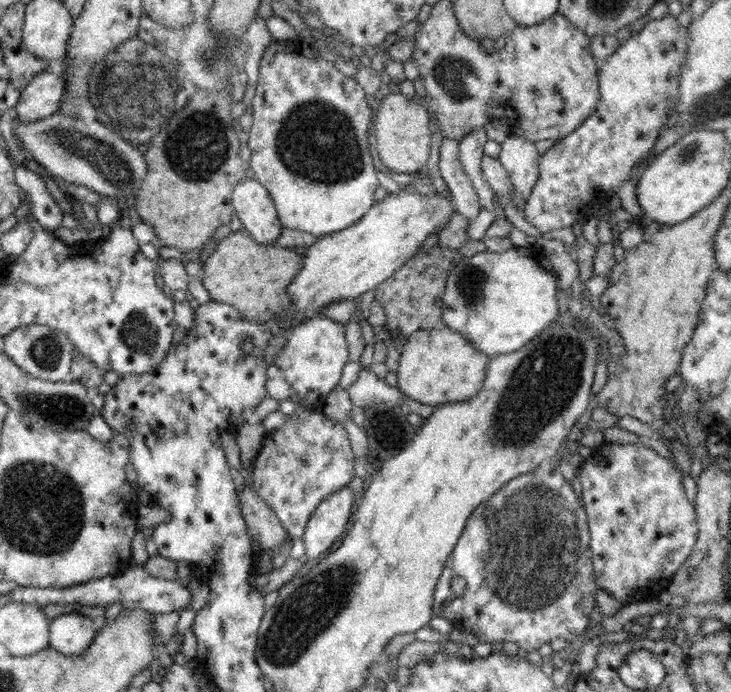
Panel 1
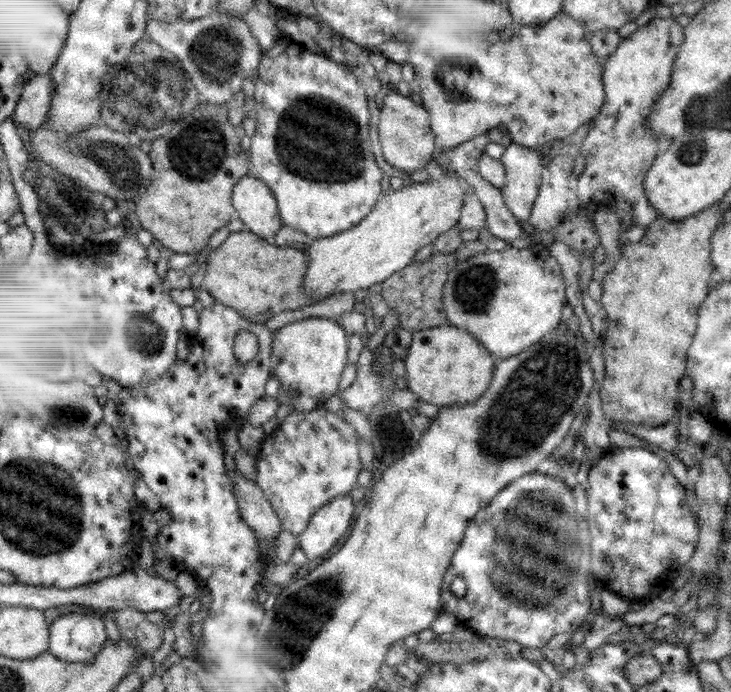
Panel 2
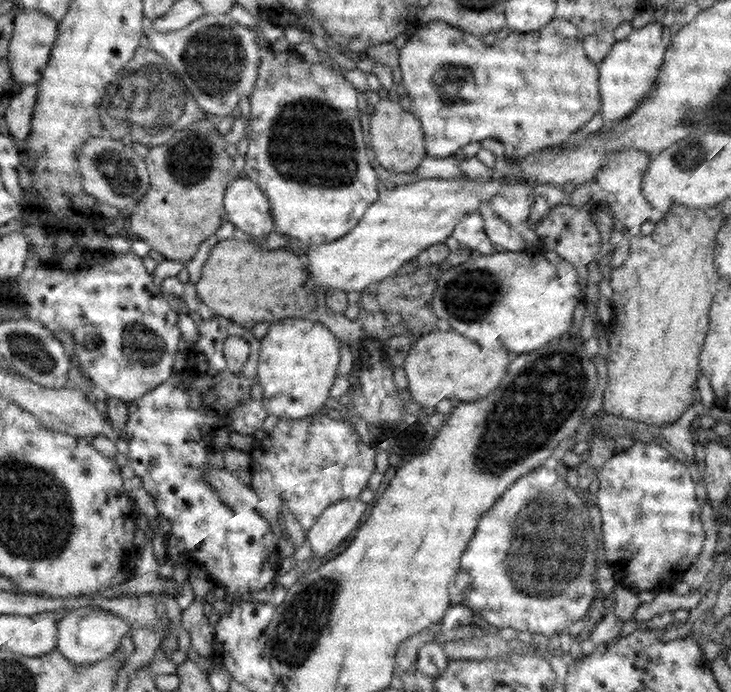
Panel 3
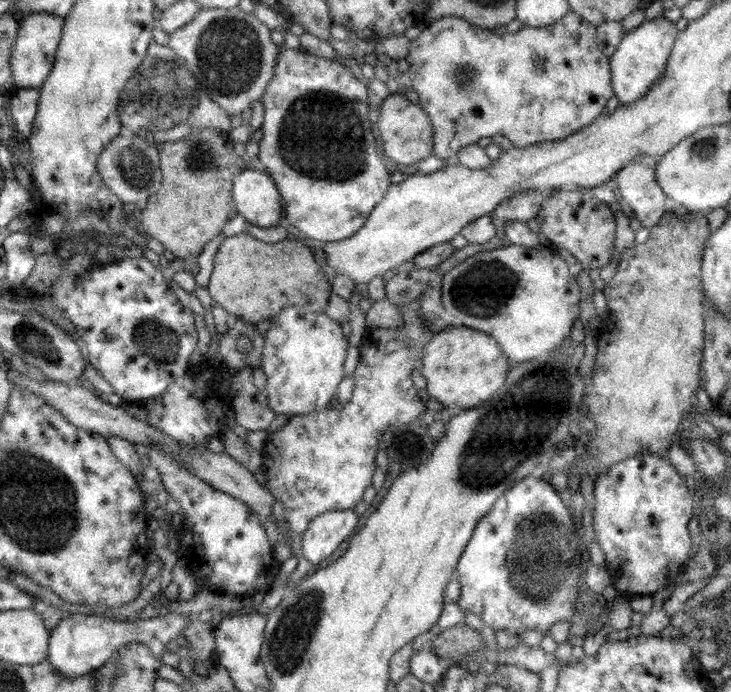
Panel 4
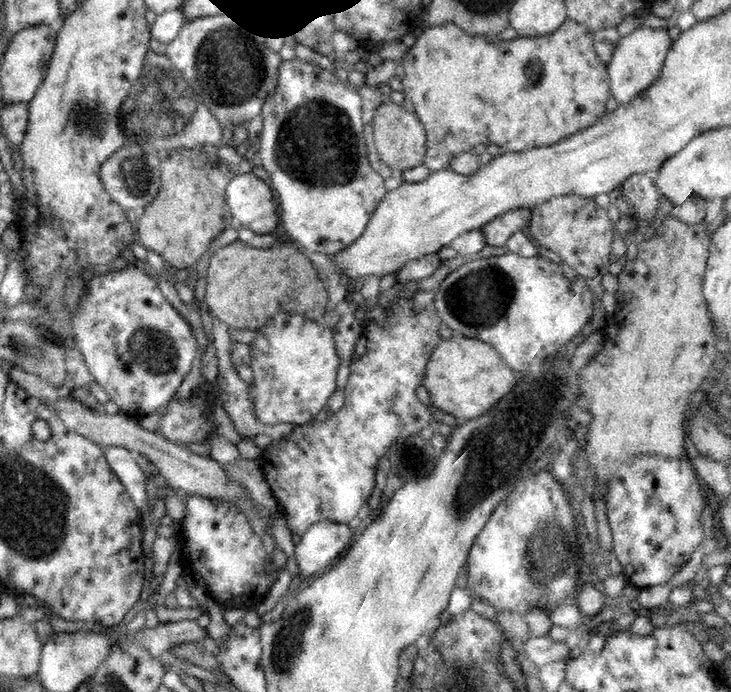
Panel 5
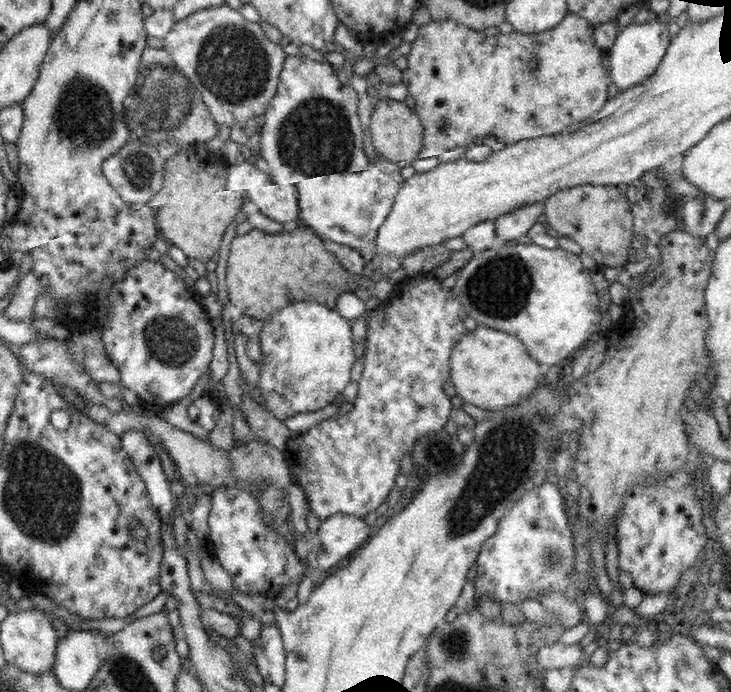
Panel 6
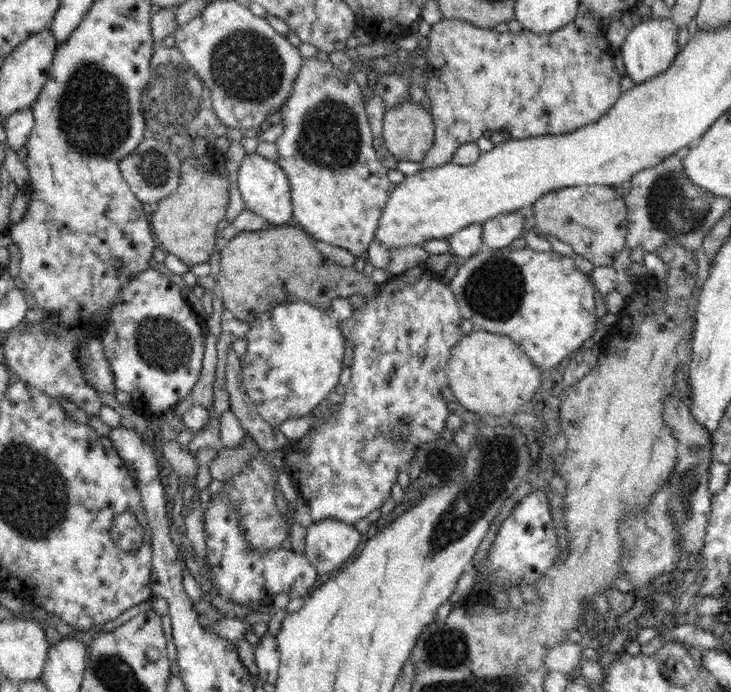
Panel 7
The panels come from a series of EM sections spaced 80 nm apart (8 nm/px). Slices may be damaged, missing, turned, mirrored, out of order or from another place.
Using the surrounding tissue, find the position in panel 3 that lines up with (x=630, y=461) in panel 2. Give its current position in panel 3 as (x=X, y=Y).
(x=638, y=455)

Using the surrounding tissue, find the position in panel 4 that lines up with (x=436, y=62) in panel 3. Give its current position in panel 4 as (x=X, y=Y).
(x=444, y=56)

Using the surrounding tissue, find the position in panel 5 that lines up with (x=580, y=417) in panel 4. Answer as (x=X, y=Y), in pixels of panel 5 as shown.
(x=586, y=409)

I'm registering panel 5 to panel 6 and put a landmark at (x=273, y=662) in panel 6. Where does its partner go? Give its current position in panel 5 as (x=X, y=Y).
(x=257, y=673)

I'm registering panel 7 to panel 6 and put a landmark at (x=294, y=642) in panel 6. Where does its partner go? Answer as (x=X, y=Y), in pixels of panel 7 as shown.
(x=284, y=645)

